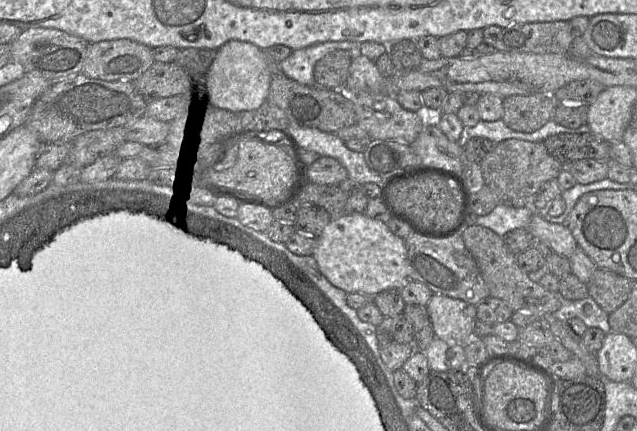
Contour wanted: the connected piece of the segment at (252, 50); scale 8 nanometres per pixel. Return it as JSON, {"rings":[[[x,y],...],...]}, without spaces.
{"rings":[[[230,40],[210,51],[203,77],[203,92],[216,105],[233,113],[256,111],[267,100],[270,84],[270,56],[256,45]]]}

